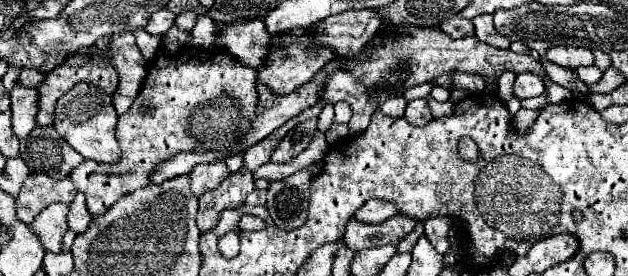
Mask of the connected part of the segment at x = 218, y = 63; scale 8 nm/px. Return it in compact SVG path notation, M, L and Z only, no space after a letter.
M187 45L175 55L157 55L149 69L147 77L141 85L141 91L131 105L131 109L123 115L119 115L117 121L117 141L123 151L121 161L117 165L103 165L95 161L85 161L81 167L75 167L69 173L69 179L73 181L75 189L81 191L87 197L87 209L91 215L101 215L105 213L119 197L127 195L129 191L141 189L149 185L149 171L179 151L221 151L227 153L229 149L237 147L241 137L245 135L247 127L255 121L255 103L257 103L257 71L251 67L245 67L237 63L231 55L223 53L221 49L211 49L205 51L203 47L193 47Z

